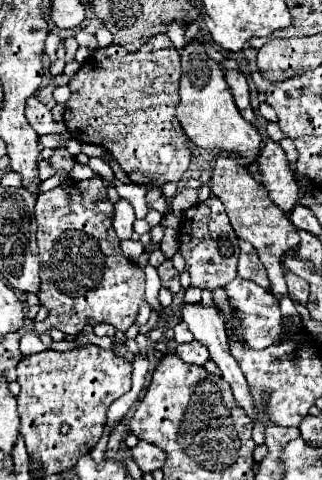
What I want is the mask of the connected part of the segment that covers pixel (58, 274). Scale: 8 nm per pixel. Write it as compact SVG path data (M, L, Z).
M99 176L91 180L75 182L69 190L55 188L49 192L41 192L35 204L37 218L37 246L41 258L41 294L39 300L47 306L49 316L41 324L35 324L37 334L47 332L51 328L61 330L67 336L75 336L83 330L83 326L91 324L113 324L117 330L125 332L139 314L139 304L145 294L145 274L131 260L121 254L119 238L113 230L113 204L107 198L107 188Z

